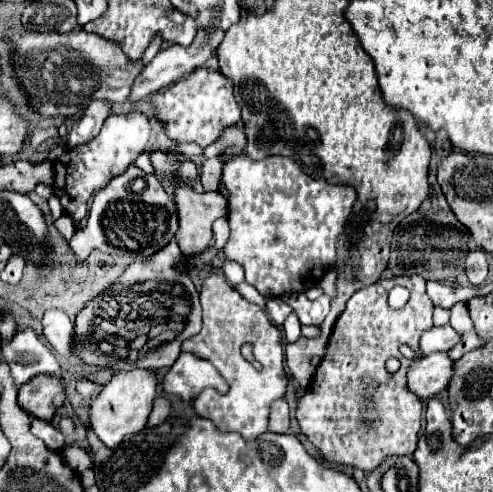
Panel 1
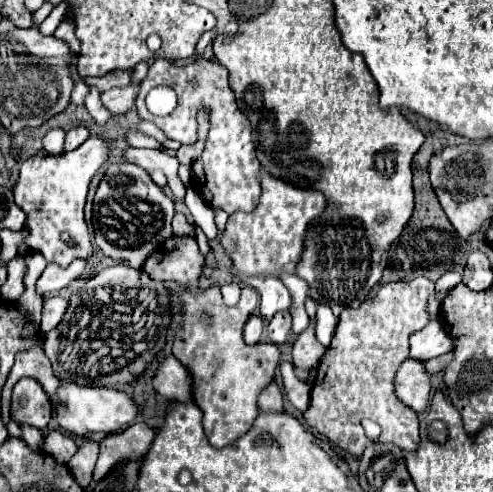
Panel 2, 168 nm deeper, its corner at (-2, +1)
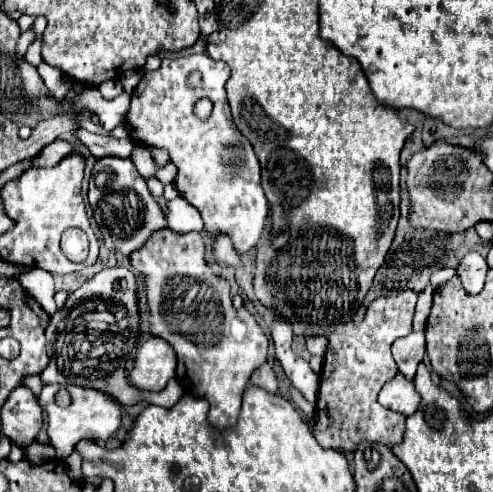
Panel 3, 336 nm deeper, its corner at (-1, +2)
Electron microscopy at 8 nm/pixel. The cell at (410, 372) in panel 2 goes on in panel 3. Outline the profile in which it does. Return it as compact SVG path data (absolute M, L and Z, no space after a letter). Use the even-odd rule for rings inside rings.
M396 373L394 379L390 379L378 393L378 403L392 409L392 411L398 411L398 413L404 413L406 417L412 415L418 405L420 405L420 393L416 391L414 387L414 381L406 379L402 373Z

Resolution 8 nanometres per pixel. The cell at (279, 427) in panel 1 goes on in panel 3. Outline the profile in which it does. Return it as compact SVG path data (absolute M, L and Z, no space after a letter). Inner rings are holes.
M262 365L262 367L258 367L258 369L254 371L254 375L252 375L250 383L252 383L252 385L256 385L256 387L266 389L268 393L276 393L276 391L278 391L276 375L274 375L274 371L272 371L272 367L270 367L270 365Z

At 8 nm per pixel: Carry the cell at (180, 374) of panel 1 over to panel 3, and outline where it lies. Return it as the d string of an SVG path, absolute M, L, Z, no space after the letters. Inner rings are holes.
M160 337L142 343L136 353L136 363L130 373L132 383L146 391L162 391L176 375L176 353Z

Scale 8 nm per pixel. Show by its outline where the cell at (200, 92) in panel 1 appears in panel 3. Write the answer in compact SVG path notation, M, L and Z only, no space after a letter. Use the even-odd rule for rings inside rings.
M206 53L162 59L160 69L146 71L140 85L132 93L126 123L138 143L160 147L170 153L170 161L178 167L176 189L200 211L206 231L228 233L236 251L246 253L258 245L262 237L268 217L268 201L260 185L260 165L254 157L252 145L244 139L244 135L240 135L232 121L224 91L228 77L228 65L214 61ZM190 71L200 71L202 75L202 83L196 89L186 83L186 75ZM200 97L208 97L214 103L214 111L208 121L200 121L192 111Z

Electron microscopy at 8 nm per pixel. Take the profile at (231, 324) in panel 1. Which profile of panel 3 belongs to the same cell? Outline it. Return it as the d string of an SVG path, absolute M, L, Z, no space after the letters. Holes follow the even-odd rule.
M160 229L152 233L152 237L144 243L140 251L130 255L132 269L144 277L144 285L148 291L148 303L152 309L152 335L166 339L178 355L176 379L184 387L186 393L194 397L204 397L210 403L208 425L216 431L226 431L236 427L242 395L248 387L252 373L266 363L268 353L268 337L264 329L254 321L248 309L234 309L230 297L230 285L222 277L216 277L204 259L204 245L200 243L200 233L174 233L172 229Z

